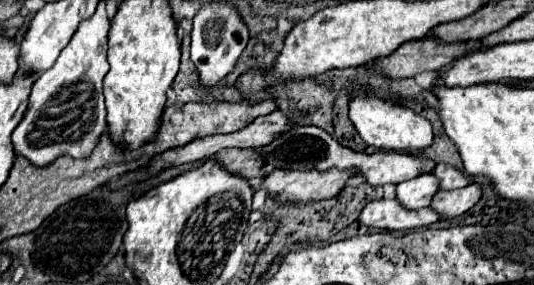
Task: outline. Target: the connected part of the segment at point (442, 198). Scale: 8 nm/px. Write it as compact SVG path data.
M469 184L461 190L439 190L435 194L435 200L431 202L431 208L437 210L443 218L461 216L479 202L481 194L483 190L479 184Z

